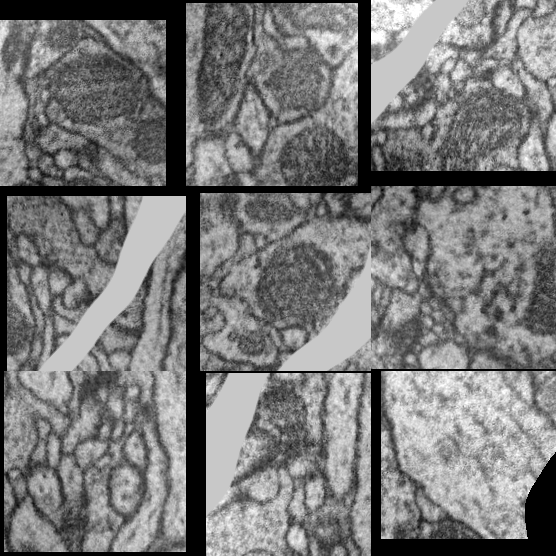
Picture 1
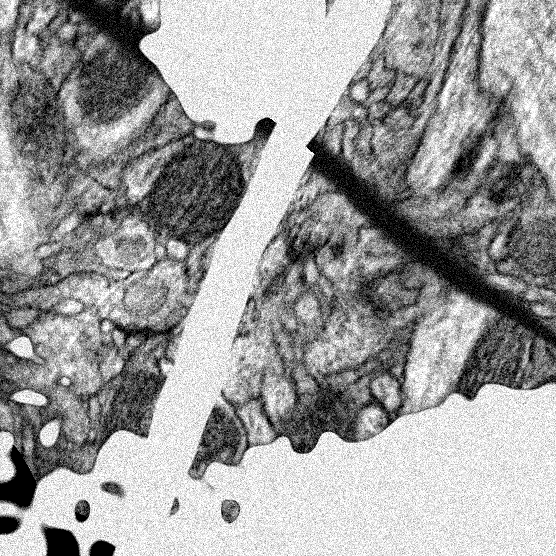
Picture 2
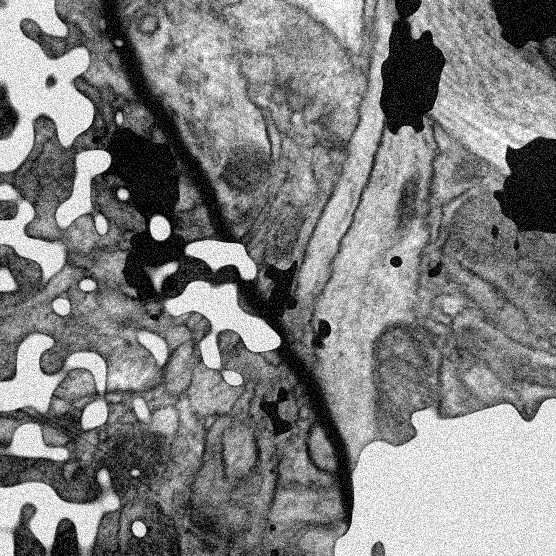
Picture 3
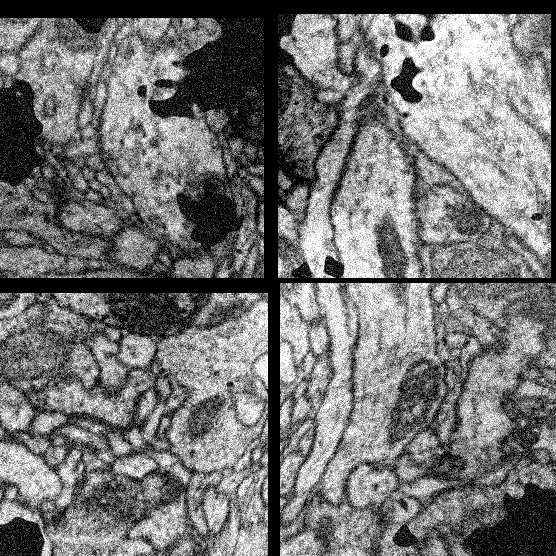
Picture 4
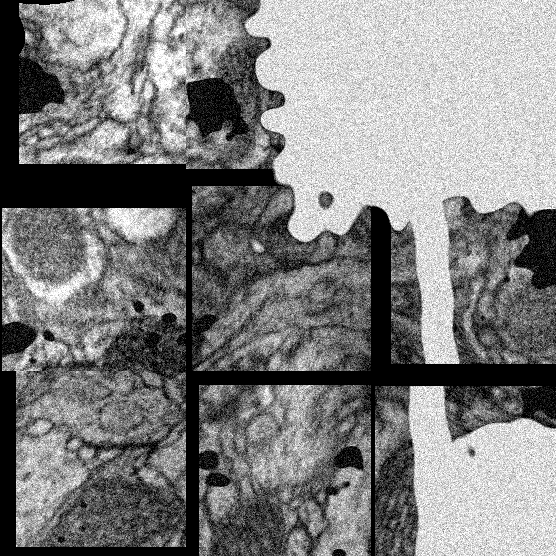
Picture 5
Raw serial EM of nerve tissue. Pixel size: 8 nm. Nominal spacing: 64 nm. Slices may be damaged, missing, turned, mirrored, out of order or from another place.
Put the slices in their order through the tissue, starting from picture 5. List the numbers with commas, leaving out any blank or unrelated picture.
5, 2, 1, 3, 4

